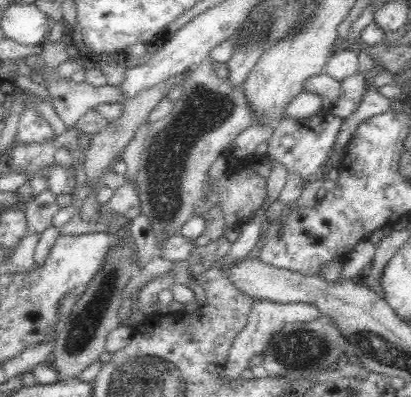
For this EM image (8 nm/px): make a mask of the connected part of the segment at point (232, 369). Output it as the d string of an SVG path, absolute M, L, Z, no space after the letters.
M258 298L257 301L253 301L246 326L242 329L242 332L238 333L234 342L231 343L223 376L225 376L227 380L230 380L230 378L231 380L238 378L240 372L249 367L248 360L255 354L263 353L264 350L266 350L268 343L271 341L271 336L274 333L280 332L280 329L284 328L285 324L294 324L294 322L312 322L320 317L321 312L318 310L318 307L308 306L304 303L282 303L264 300L263 298Z

